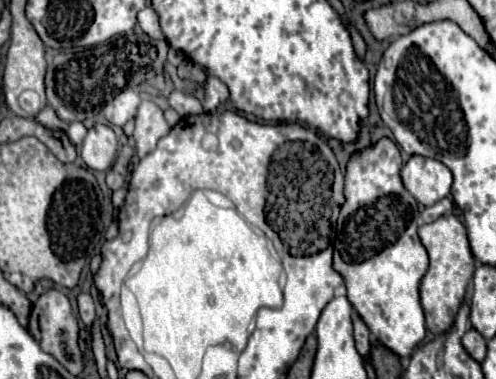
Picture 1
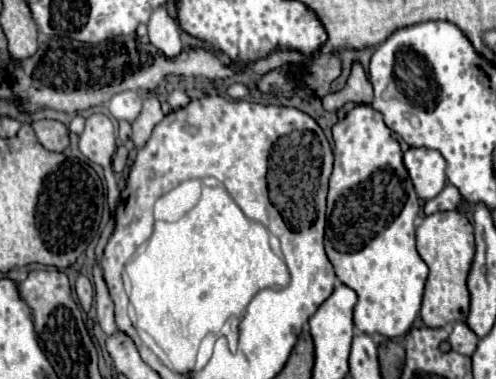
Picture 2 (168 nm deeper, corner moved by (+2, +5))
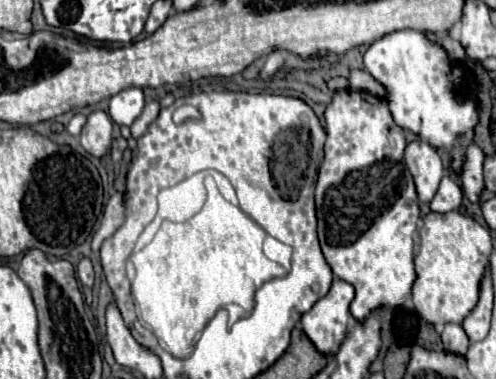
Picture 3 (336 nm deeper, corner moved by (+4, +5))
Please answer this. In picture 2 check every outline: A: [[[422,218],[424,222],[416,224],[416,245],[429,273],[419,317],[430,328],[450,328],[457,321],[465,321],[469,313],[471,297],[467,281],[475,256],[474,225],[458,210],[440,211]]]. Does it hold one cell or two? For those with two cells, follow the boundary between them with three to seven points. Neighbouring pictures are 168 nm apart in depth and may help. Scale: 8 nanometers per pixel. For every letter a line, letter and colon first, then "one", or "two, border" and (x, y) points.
A: one

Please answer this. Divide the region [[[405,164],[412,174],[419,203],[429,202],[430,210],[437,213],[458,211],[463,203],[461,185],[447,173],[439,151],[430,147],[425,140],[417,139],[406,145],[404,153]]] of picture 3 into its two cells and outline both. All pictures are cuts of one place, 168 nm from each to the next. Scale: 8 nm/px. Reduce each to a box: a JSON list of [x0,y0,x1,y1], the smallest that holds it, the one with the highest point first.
[[404,139,447,203],[429,173,463,213]]

